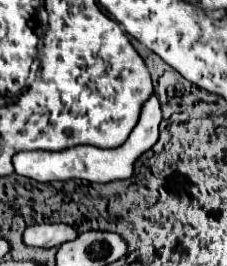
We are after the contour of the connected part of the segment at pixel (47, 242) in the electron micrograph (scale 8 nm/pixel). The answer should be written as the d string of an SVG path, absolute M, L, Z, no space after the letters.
M36 223L24 231L24 243L32 247L54 247L72 241L78 231L66 223Z

